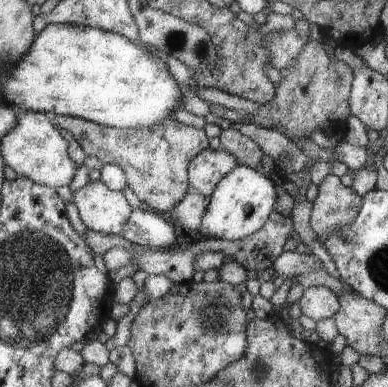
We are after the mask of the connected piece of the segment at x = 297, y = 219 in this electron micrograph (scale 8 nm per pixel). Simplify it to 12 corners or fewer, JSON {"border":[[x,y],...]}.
{"border":[[294,201],[290,216],[308,251],[322,261],[326,273],[339,279],[326,248],[309,222],[313,202]]}

